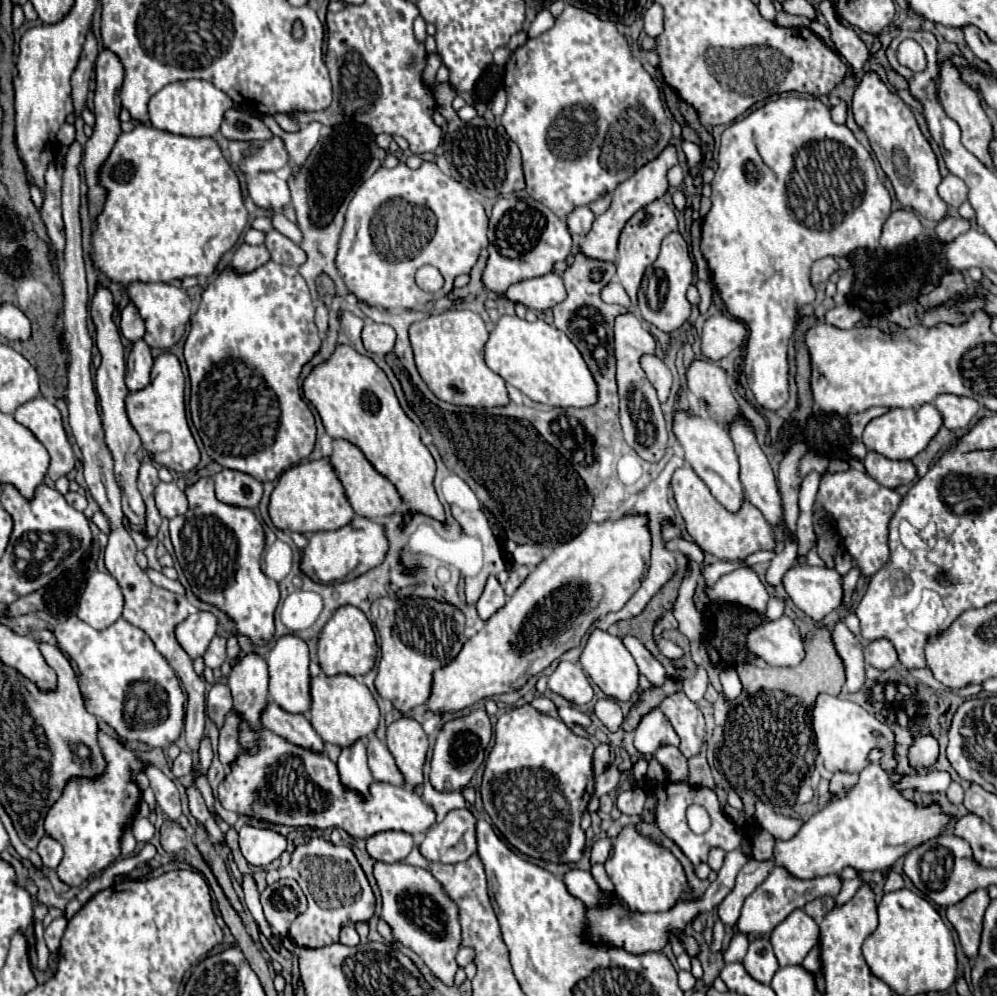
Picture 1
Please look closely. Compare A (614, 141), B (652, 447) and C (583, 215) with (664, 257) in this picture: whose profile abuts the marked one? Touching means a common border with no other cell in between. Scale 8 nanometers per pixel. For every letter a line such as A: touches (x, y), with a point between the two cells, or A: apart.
A: apart
B: touches (642, 318)
C: apart

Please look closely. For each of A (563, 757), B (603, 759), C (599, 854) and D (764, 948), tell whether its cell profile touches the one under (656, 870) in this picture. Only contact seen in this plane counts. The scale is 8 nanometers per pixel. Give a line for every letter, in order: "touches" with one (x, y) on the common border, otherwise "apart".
A: apart
B: apart
C: touches (609, 852)
D: apart

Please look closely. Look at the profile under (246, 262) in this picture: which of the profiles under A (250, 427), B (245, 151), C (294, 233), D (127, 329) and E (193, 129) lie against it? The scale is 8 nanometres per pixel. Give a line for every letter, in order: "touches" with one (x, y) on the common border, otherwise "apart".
A: touches (248, 271)
B: apart
C: apart
D: apart
E: apart

